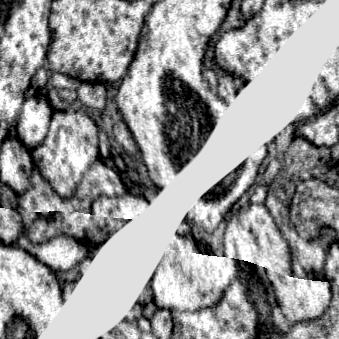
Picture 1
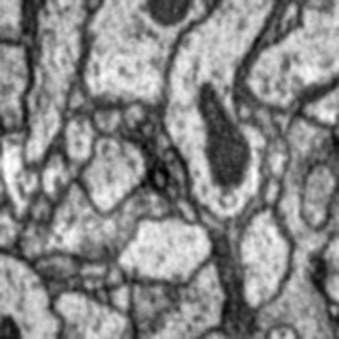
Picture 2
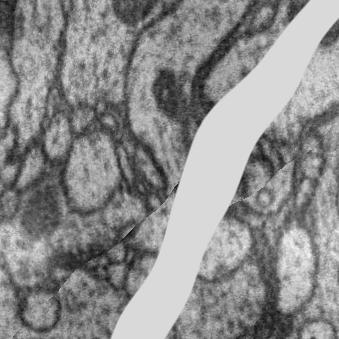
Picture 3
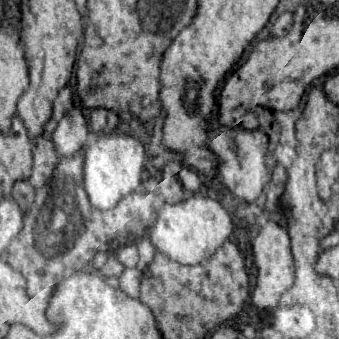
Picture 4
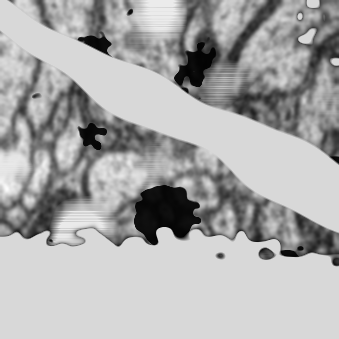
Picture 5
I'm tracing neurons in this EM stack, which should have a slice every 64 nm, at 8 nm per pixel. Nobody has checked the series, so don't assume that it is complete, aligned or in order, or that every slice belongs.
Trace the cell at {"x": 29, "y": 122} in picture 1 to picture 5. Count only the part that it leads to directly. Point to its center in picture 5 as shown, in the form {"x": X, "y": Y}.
{"x": 67, "y": 150}

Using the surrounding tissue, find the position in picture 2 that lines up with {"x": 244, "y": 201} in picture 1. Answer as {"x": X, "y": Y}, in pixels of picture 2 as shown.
{"x": 257, "y": 198}

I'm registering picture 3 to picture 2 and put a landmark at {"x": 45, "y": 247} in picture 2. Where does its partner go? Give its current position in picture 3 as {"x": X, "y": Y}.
{"x": 15, "y": 249}

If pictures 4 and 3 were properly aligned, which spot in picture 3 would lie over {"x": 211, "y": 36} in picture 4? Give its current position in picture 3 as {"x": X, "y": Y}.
{"x": 188, "y": 24}

